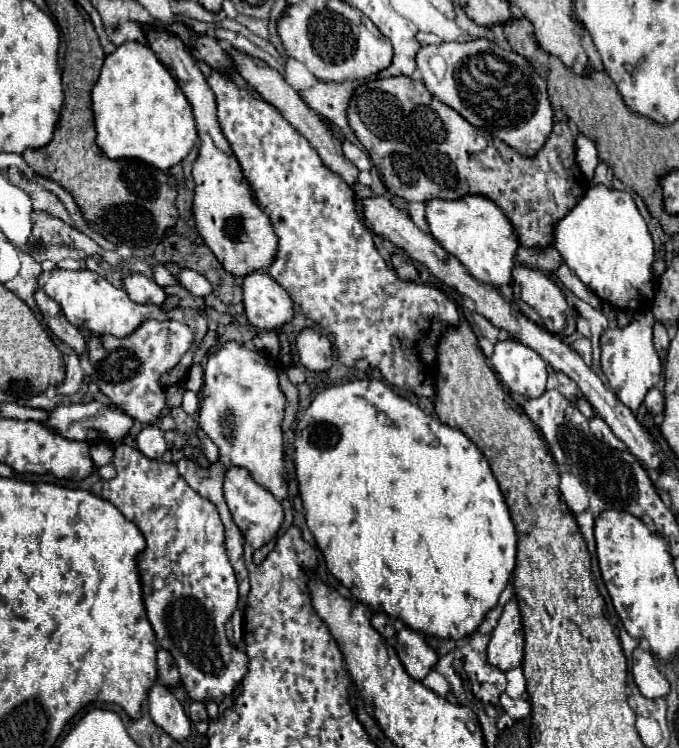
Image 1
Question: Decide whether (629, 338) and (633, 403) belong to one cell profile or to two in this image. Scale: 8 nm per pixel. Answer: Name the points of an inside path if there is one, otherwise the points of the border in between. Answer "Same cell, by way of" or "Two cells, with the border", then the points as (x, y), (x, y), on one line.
Same cell, by way of (636, 388)

